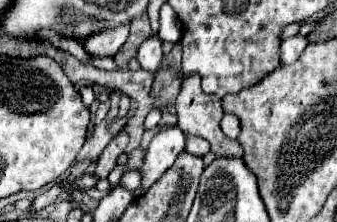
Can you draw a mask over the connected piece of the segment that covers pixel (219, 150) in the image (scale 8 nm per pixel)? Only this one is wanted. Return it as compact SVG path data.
M187 74L183 78L183 84L181 84L181 92L177 96L177 102L175 102L175 108L177 108L177 126L185 132L185 134L191 134L191 136L201 136L205 140L211 142L211 152L215 156L237 156L241 158L243 156L243 148L237 140L229 140L223 130L221 130L221 118L223 118L223 106L221 106L221 98L217 98L215 94L203 94L201 90L201 78L199 74Z

